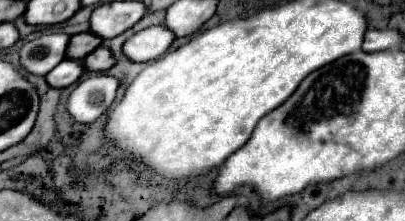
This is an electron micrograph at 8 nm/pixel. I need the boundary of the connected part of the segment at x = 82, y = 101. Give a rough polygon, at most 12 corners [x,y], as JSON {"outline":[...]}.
{"outline":[[93,74],[71,92],[67,110],[95,122],[111,108],[117,78]]}

